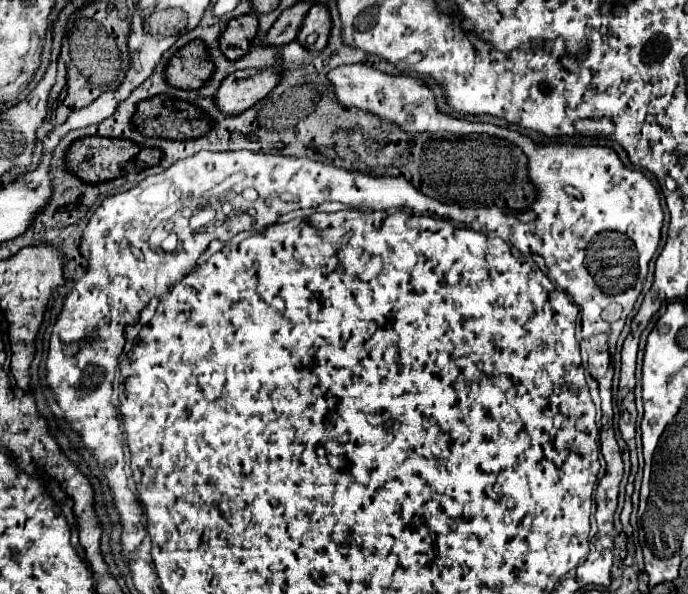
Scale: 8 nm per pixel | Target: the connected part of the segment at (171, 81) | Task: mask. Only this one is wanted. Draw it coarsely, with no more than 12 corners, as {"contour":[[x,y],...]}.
{"contour":[[199,41],[167,63],[167,85],[199,89],[213,63]]}

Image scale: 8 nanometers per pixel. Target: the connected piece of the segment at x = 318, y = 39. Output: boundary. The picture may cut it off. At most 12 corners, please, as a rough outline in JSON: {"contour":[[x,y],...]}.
{"contour":[[311,5],[297,41],[319,53],[329,39],[331,17]]}

